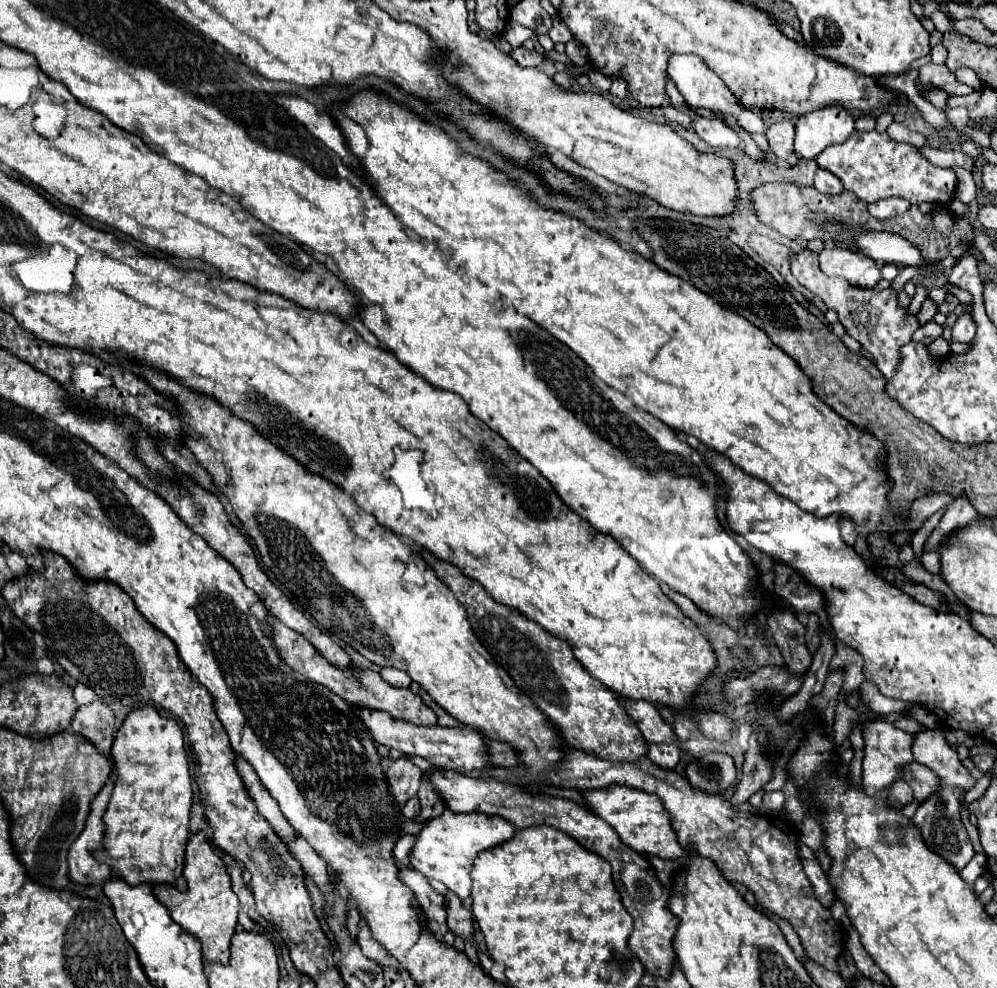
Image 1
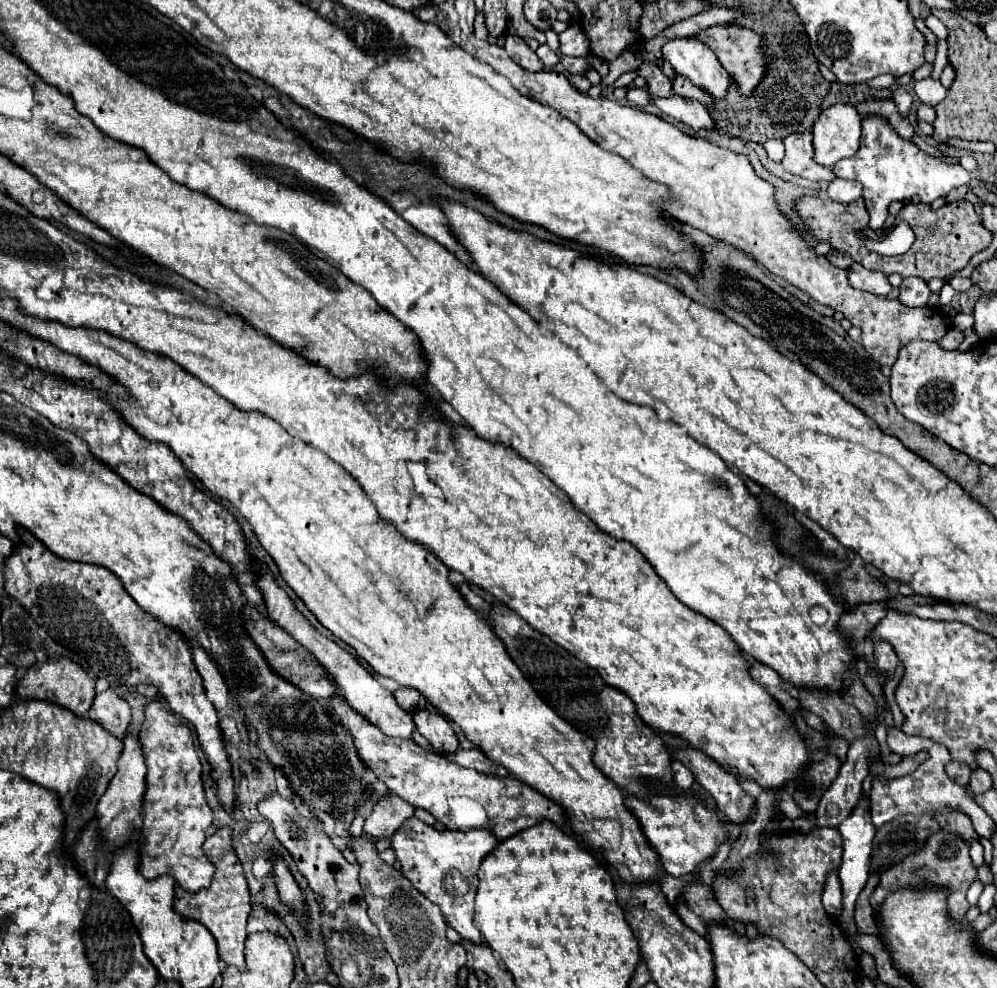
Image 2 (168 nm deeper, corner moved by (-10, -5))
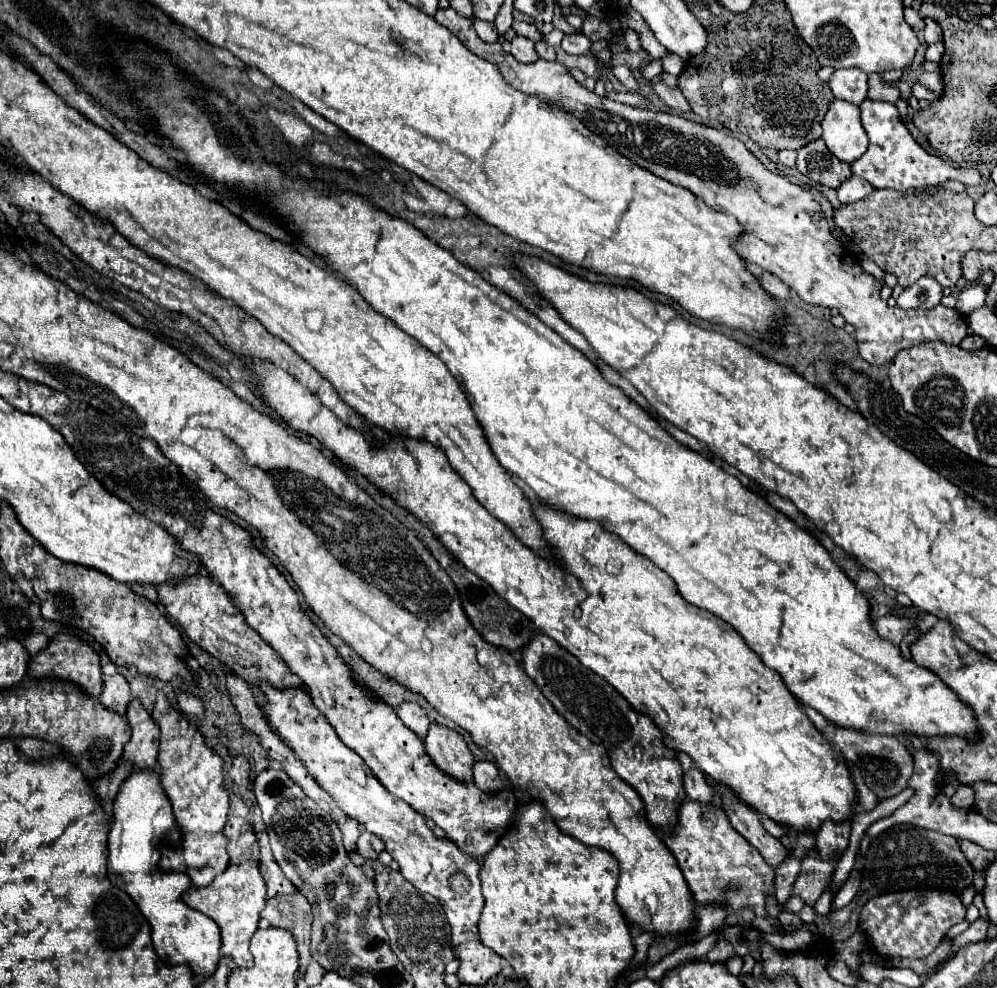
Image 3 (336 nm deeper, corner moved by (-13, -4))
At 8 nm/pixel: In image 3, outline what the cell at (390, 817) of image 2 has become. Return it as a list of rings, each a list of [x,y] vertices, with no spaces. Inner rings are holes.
[[[365,831],[359,841],[357,841],[357,855],[351,855],[353,863],[355,865],[363,865],[365,857],[371,859],[371,857],[379,857],[379,853],[385,849],[381,837],[373,837],[373,833]]]

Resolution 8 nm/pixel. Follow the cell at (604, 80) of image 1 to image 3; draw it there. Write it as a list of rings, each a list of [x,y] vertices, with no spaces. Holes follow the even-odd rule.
[[[655,83],[653,85],[653,91],[657,93],[657,97],[671,109],[675,111],[683,111],[683,113],[689,113],[691,111],[691,105],[689,101],[685,99],[685,95],[681,93],[679,87],[667,87],[663,83]]]

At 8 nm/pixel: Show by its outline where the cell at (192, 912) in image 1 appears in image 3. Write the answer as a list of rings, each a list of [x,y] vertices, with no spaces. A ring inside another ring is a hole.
[[[231,817],[223,829],[227,837],[227,851],[229,851],[229,867],[223,875],[219,875],[209,887],[197,889],[191,887],[183,893],[183,901],[191,907],[201,911],[203,915],[211,917],[223,935],[223,955],[231,957],[237,967],[251,967],[253,955],[249,953],[249,939],[253,937],[259,921],[259,913],[265,907],[265,881],[259,875],[259,845],[253,835],[253,829],[247,821],[239,817]]]

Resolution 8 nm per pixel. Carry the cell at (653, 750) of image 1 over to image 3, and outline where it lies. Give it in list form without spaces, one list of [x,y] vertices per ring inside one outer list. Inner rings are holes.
[[[695,767],[685,773],[683,787],[685,787],[687,797],[693,799],[693,801],[699,801],[699,803],[709,803],[711,797],[715,795],[713,789],[709,789],[709,785],[707,785],[705,775],[701,775],[701,771],[695,769]]]

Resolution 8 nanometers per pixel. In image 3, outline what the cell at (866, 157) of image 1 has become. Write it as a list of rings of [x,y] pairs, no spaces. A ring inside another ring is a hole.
[[[865,99],[861,105],[861,121],[869,137],[869,149],[851,163],[853,175],[867,179],[875,189],[893,189],[905,193],[909,189],[925,189],[929,185],[941,185],[949,179],[963,181],[965,185],[979,185],[981,171],[977,167],[953,167],[947,159],[939,155],[927,153],[901,123],[897,107],[885,101],[869,101]]]

